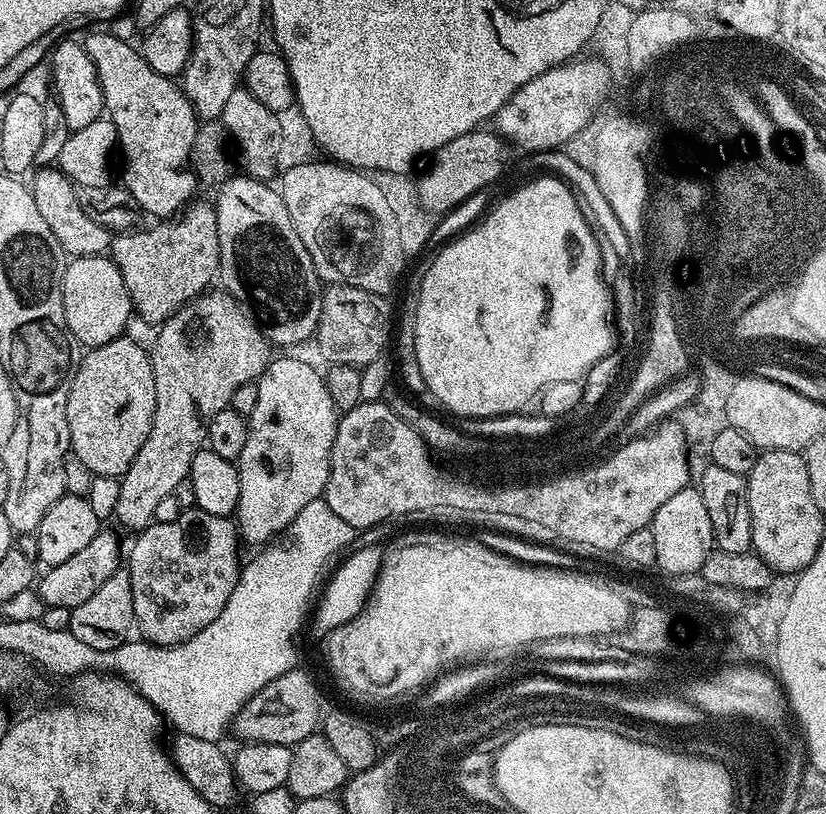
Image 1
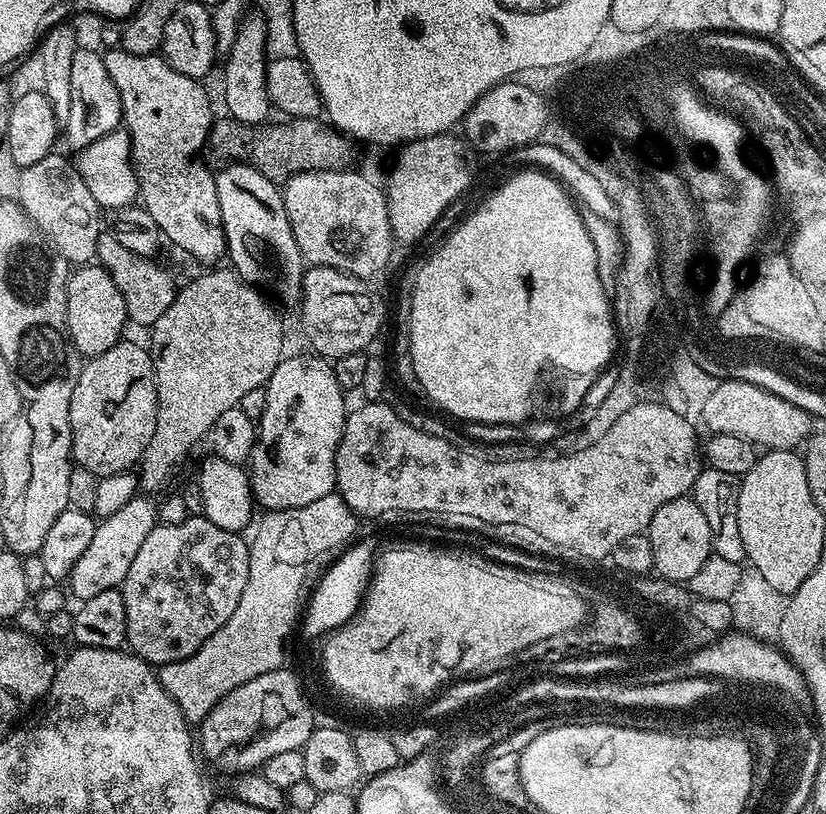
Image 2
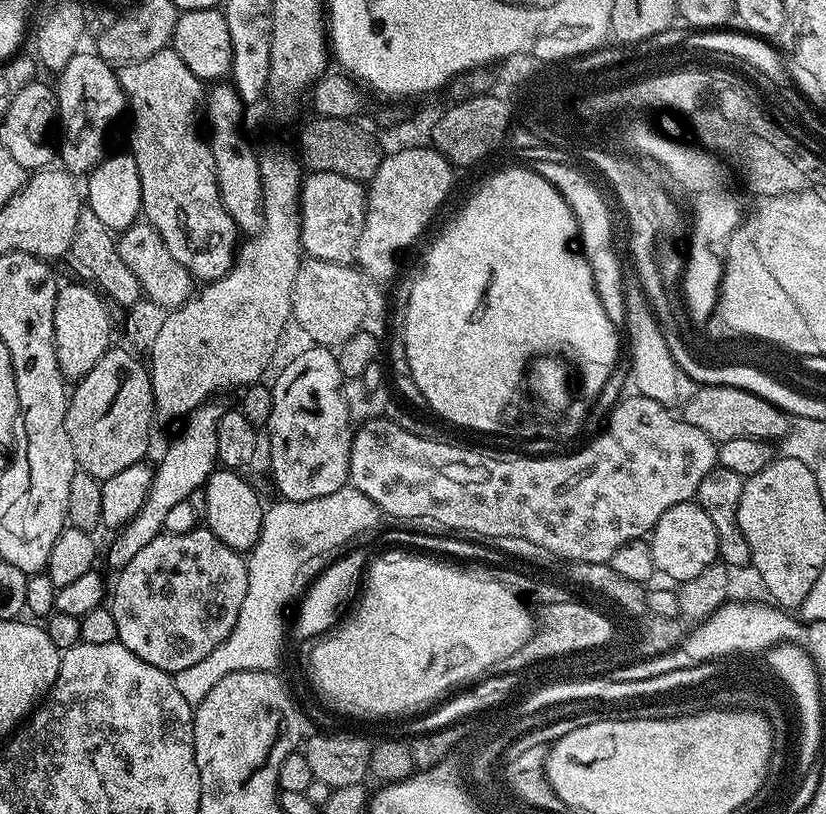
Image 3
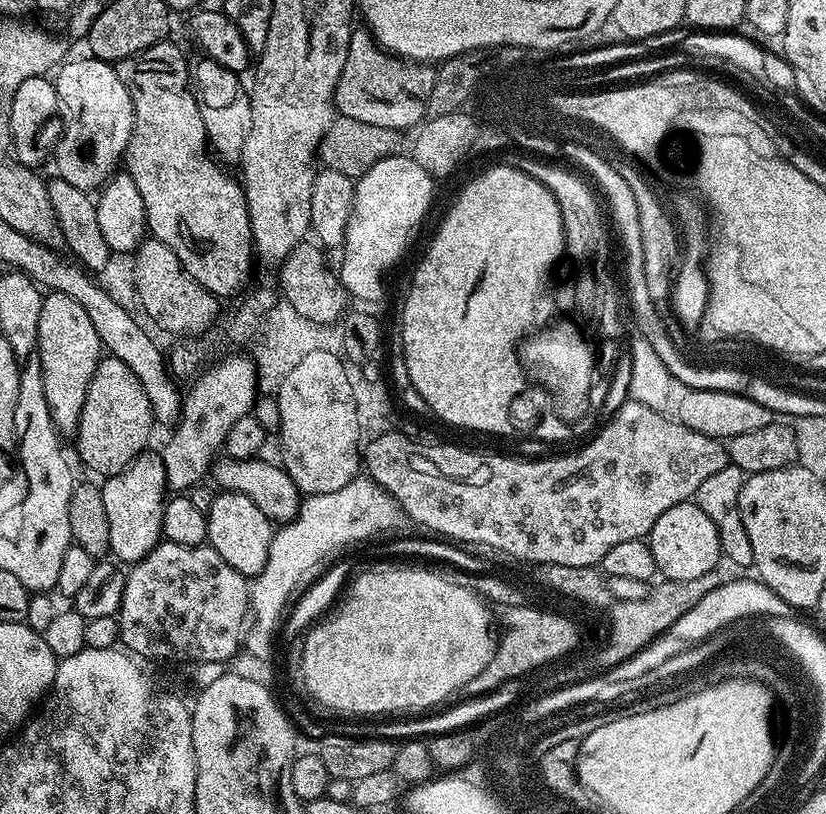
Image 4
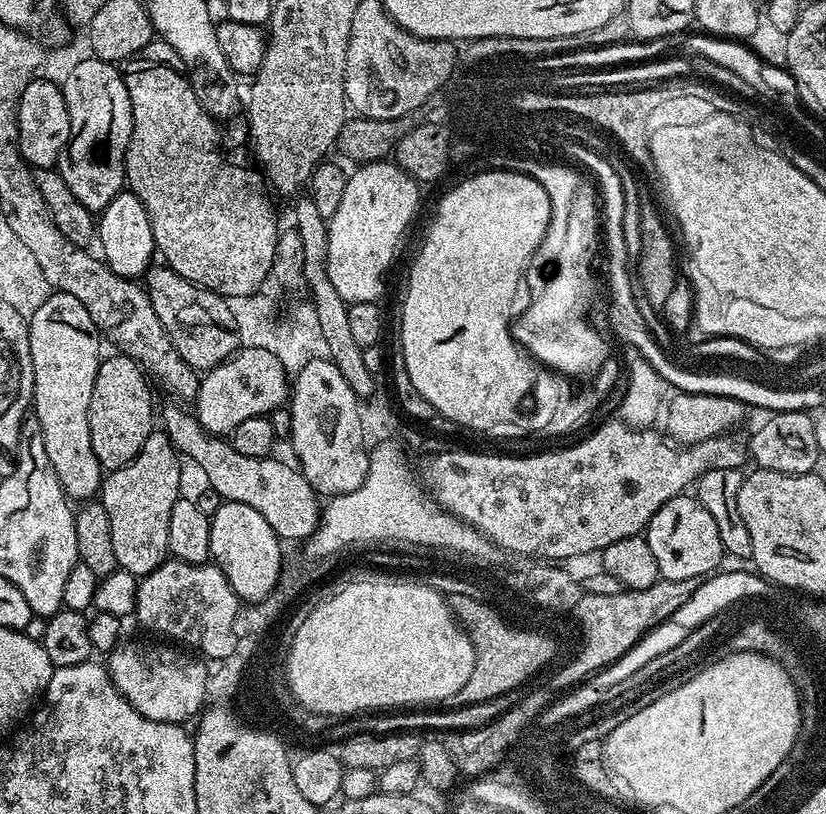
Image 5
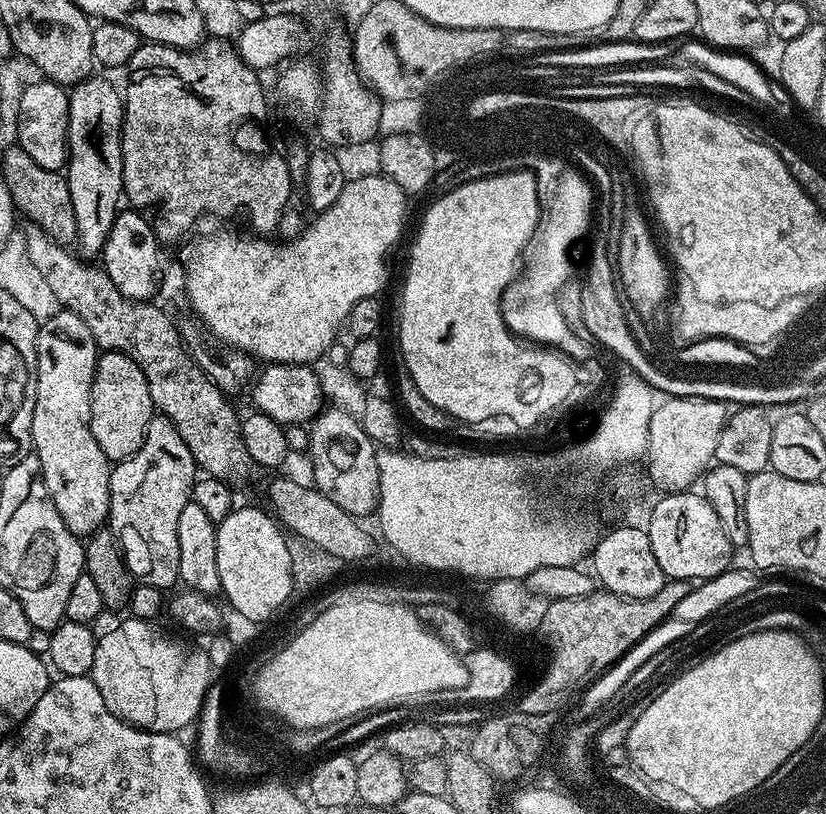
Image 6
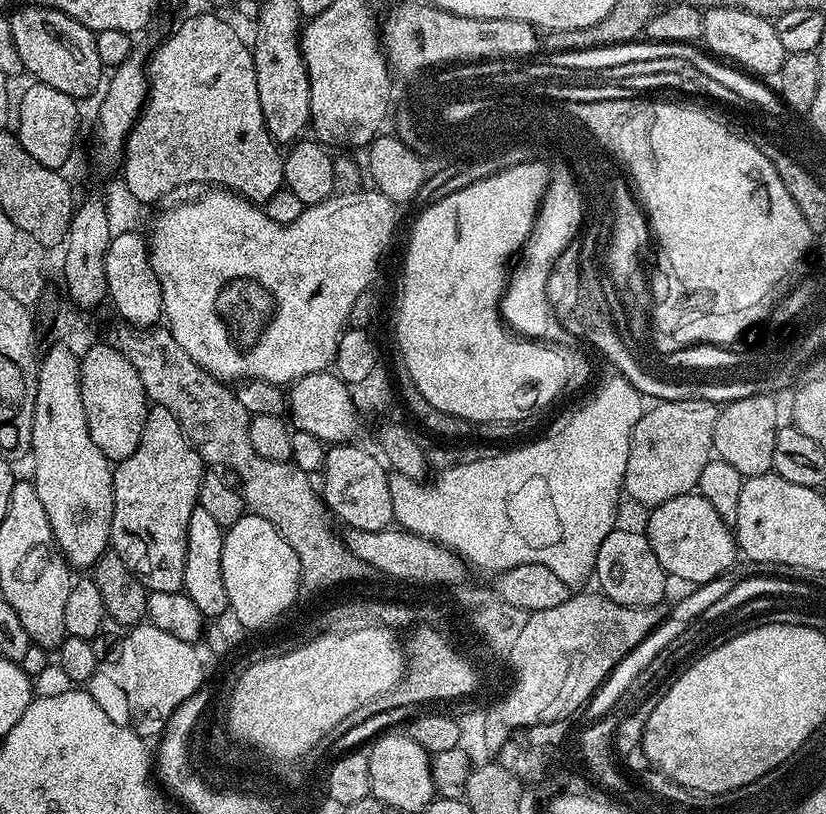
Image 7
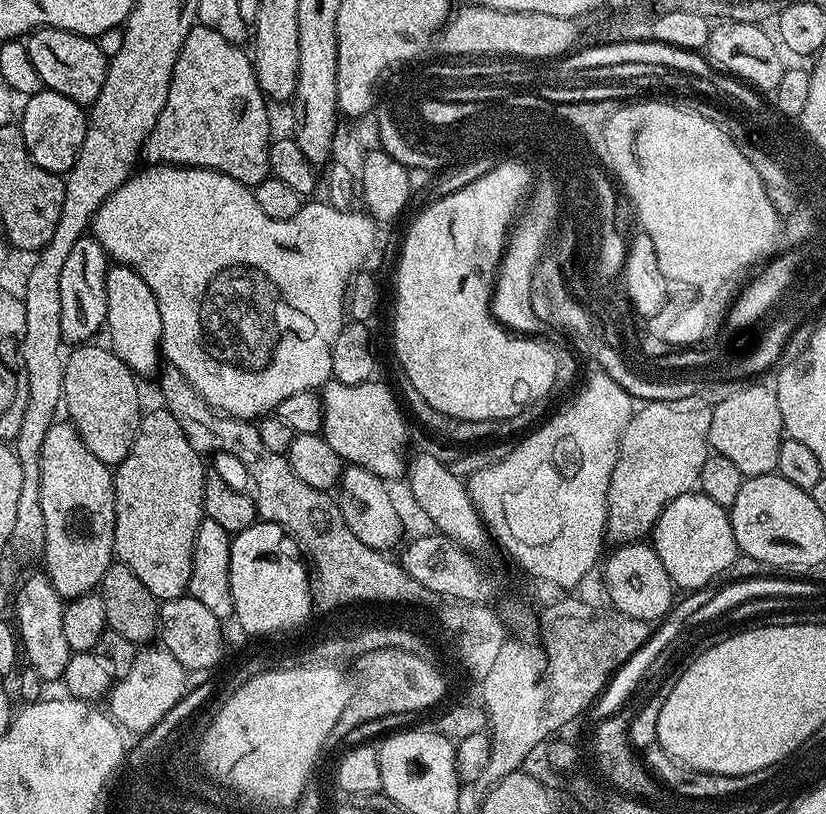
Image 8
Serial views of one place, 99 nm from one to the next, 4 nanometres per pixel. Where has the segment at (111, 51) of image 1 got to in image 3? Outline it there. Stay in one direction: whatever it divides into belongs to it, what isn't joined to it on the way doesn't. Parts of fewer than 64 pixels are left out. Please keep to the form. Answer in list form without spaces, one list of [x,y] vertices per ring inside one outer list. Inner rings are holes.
[[[172,47],[158,50],[158,54],[150,54],[150,58],[142,58],[133,64],[122,64],[116,68],[116,77],[120,83],[120,88],[124,92],[127,111],[132,112],[132,145],[130,151],[134,162],[138,162],[138,178],[142,182],[142,216],[147,223],[152,224],[154,230],[162,236],[163,242],[166,242],[166,247],[186,268],[189,274],[200,282],[211,282],[222,278],[229,270],[235,261],[238,251],[238,229],[234,218],[230,218],[230,214],[226,210],[226,206],[220,197],[220,191],[216,185],[216,170],[212,166],[212,149],[209,141],[200,137],[200,132],[196,129],[196,111],[201,111],[202,101],[206,96],[206,88],[202,81],[194,74],[190,74],[190,70],[186,67],[186,62],[182,62],[182,58],[178,58],[178,54]]]

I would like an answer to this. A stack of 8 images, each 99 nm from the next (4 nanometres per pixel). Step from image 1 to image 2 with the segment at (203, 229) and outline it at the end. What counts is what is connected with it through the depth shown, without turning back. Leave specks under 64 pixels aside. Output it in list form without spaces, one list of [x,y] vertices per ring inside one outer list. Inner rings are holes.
[[[101,234],[96,247],[95,263],[114,278],[114,286],[122,290],[122,298],[126,302],[126,314],[129,321],[134,325],[141,324],[144,330],[151,329],[152,325],[170,310],[170,302],[174,302],[178,291],[178,283],[172,277],[172,272],[168,268],[163,268],[160,264],[155,264],[155,259],[147,256],[139,256],[122,246],[118,242],[115,234]]]

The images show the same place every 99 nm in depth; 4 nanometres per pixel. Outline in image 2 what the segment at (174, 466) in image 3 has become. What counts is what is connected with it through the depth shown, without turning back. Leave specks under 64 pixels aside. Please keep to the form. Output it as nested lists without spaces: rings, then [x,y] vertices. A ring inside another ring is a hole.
[[[144,494],[137,495],[136,499],[122,506],[118,514],[103,517],[97,523],[90,546],[86,546],[82,558],[74,562],[74,570],[68,575],[66,588],[71,599],[73,596],[76,602],[83,602],[94,598],[94,594],[102,594],[102,590],[119,588],[130,570],[130,565],[134,563],[134,557],[138,555],[142,542],[146,542],[150,530],[154,530],[157,523],[157,501]]]

